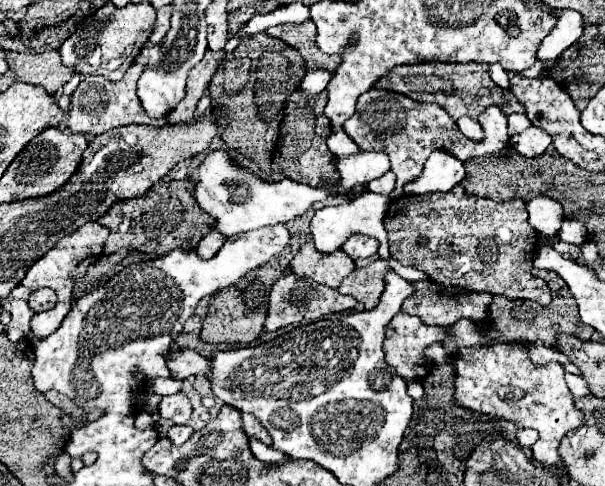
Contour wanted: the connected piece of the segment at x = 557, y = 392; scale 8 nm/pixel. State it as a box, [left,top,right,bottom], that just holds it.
[450,343,584,469]

